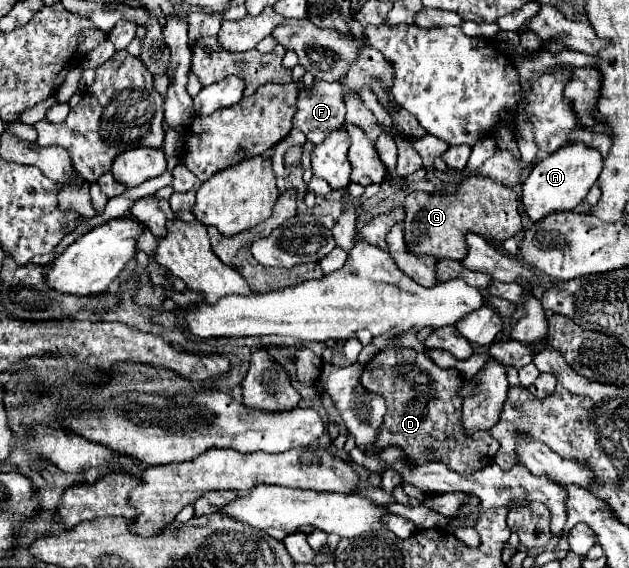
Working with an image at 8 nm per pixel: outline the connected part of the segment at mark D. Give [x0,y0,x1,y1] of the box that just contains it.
[361,349,499,473]

